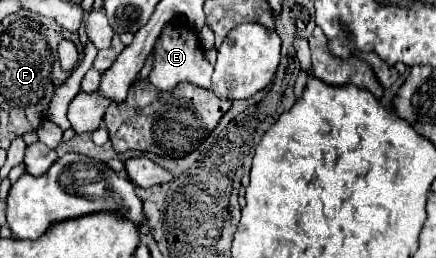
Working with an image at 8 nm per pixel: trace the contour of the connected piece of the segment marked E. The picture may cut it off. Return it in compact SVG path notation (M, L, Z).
M174 22L166 24L162 30L158 42L156 42L156 58L154 58L154 68L148 76L148 80L162 92L172 90L180 82L190 82L200 88L210 88L210 76L212 76L212 66L204 58L202 44L198 42L196 32L190 26L174 26Z

